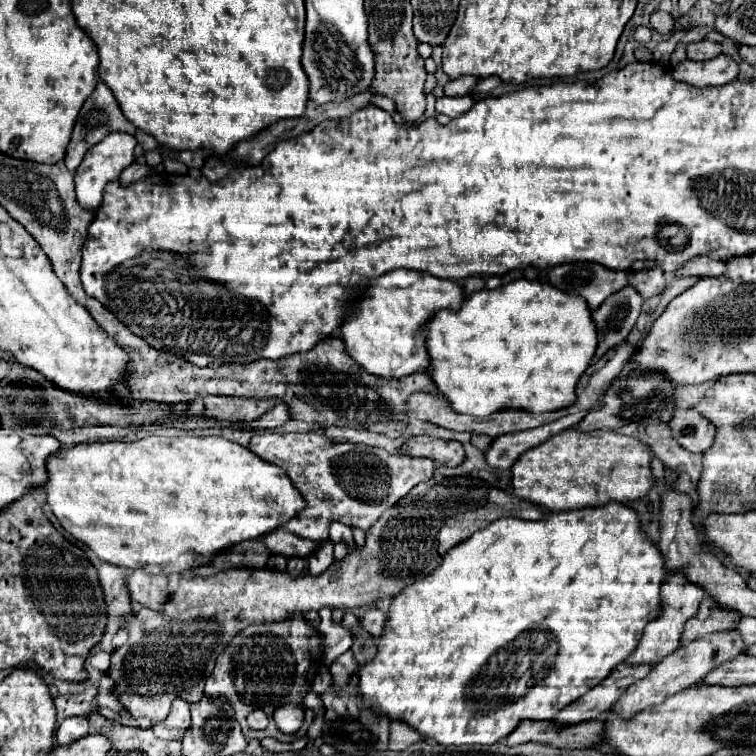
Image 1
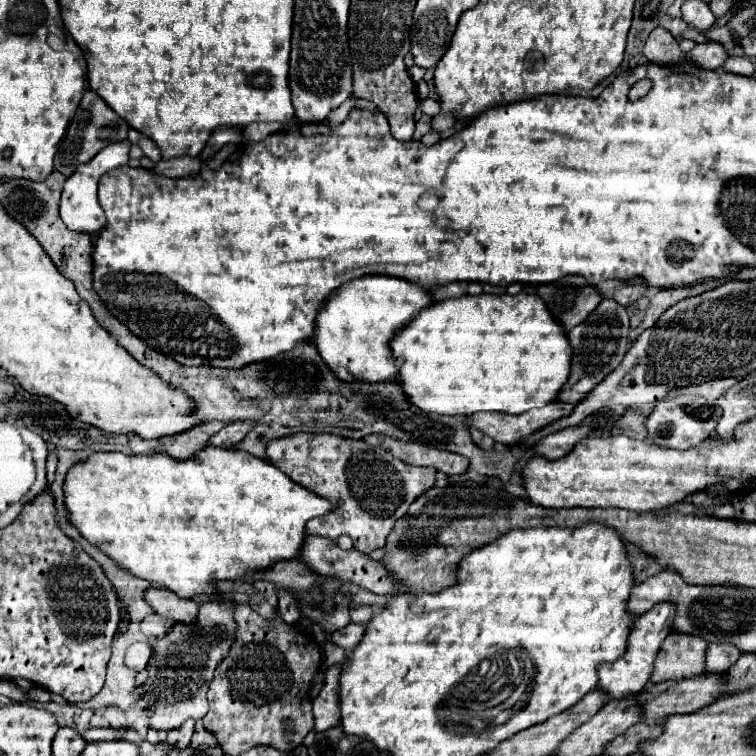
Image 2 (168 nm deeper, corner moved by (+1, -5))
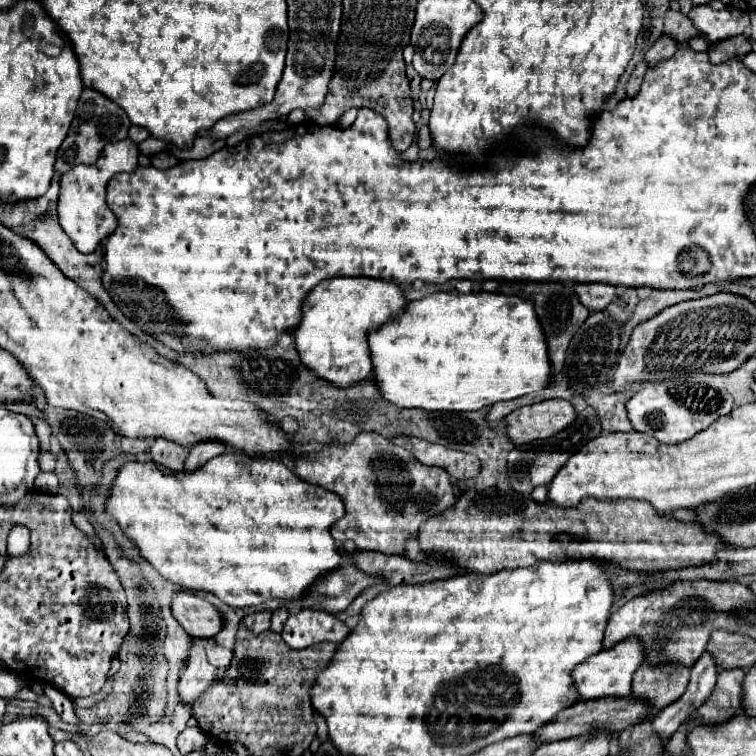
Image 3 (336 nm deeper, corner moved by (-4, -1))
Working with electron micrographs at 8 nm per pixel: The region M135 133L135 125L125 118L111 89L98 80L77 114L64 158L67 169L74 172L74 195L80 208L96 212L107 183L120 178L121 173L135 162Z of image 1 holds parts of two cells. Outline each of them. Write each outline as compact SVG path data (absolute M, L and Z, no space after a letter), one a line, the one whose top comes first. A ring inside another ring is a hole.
M98 80L93 93L90 93L89 98L83 102L81 110L79 110L77 114L77 119L64 158L67 169L73 172L76 171L77 167L82 163L85 153L87 153L93 145L104 140L105 137L108 137L109 134L114 132L124 132L134 135L136 133L136 127L123 115L111 89L109 89L103 81Z
M114 132L93 145L83 157L77 170L74 171L74 195L80 208L96 212L103 199L104 189L110 181L120 178L121 173L135 162L133 154L137 145L136 138L130 133Z

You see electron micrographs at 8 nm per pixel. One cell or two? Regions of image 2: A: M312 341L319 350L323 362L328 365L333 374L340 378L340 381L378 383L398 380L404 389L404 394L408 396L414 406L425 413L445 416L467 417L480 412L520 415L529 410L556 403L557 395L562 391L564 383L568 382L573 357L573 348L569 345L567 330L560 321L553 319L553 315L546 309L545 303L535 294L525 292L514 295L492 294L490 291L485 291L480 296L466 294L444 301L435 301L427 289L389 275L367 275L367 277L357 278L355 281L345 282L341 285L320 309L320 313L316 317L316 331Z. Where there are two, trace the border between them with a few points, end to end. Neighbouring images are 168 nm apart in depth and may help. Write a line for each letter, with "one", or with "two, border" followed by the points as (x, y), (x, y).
A: two, border (434, 300), (389, 341), (391, 353), (400, 362), (396, 375), (398, 379)

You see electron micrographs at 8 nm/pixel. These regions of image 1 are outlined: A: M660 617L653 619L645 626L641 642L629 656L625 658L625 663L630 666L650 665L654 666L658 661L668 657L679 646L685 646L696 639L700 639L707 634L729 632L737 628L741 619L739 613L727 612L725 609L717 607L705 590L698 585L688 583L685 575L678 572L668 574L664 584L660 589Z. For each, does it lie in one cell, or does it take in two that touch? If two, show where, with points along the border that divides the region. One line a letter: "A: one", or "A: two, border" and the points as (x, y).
A: two, border (705, 595), (700, 601), (696, 612), (683, 625), (679, 638), (680, 645)

